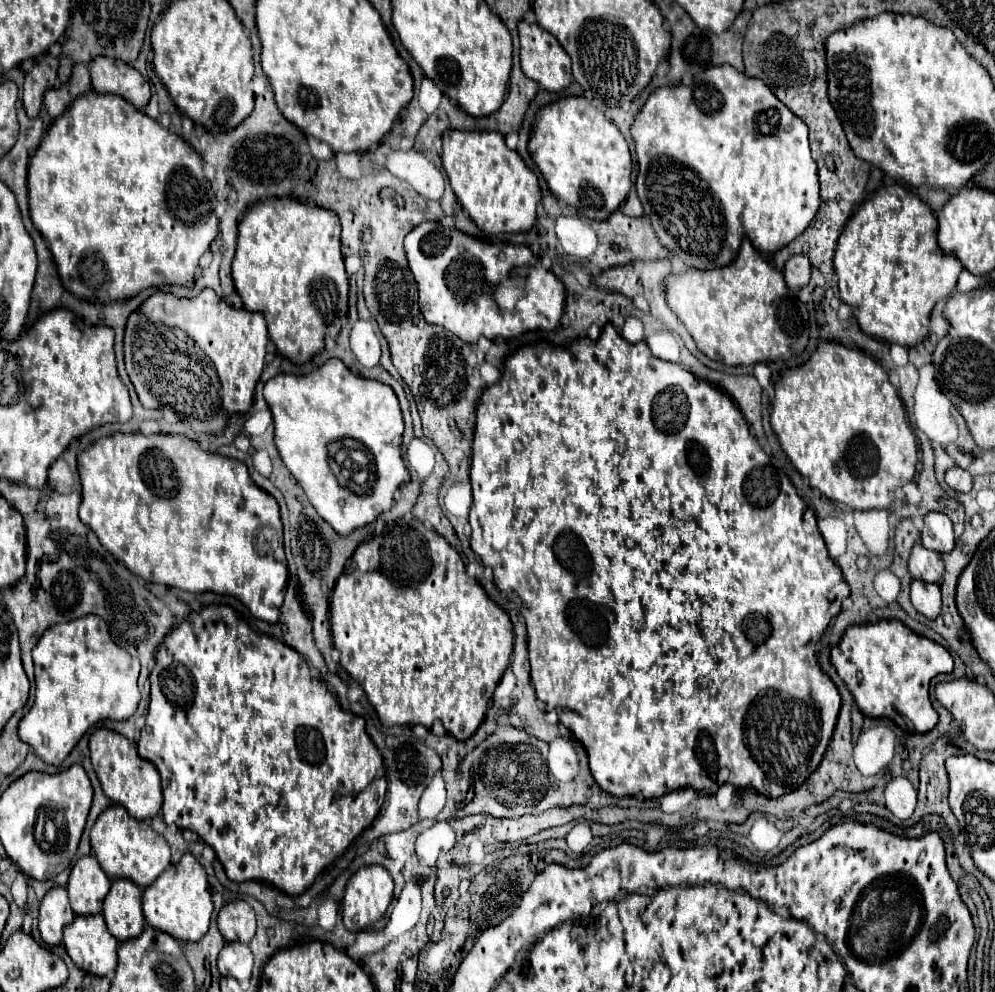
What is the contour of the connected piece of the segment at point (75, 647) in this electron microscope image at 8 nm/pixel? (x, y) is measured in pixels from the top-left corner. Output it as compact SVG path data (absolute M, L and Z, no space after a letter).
M88 614L78 620L70 620L48 628L48 632L44 632L36 648L32 650L32 660L36 674L36 698L30 712L20 720L18 734L20 740L30 744L46 764L60 766L64 758L70 754L70 750L78 744L82 734L96 722L128 720L138 708L140 692L136 682L138 682L140 662L112 642L108 626L104 624L104 620L100 620L100 616Z

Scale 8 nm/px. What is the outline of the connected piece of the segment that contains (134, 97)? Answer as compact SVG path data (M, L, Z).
M98 56L90 64L90 76L92 88L98 94L118 94L138 110L142 110L150 102L152 92L148 80L122 60Z

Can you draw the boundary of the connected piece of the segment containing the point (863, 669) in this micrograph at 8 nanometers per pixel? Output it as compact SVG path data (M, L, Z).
M900 620L848 626L842 642L832 648L832 664L862 714L870 718L886 716L912 734L926 734L936 726L938 712L930 702L928 688L936 674L952 672L952 656L946 648L912 632Z

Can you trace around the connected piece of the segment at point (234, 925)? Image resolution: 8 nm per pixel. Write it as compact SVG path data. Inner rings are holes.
M232 900L224 904L218 914L218 928L226 942L244 942L248 944L256 934L254 910L246 900Z

